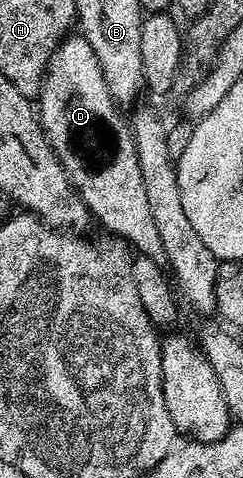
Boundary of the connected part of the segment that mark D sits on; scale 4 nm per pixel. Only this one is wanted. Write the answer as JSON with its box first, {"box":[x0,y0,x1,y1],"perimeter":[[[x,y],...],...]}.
{"box":[37,33,167,268],"perimeter":[[[78,33],[68,34],[51,54],[43,76],[43,87],[37,96],[37,114],[47,135],[49,145],[59,158],[60,165],[71,178],[71,185],[78,191],[87,206],[90,218],[103,226],[106,232],[126,240],[140,255],[147,255],[162,268],[167,267],[165,245],[157,233],[153,213],[149,213],[149,197],[145,193],[145,180],[141,178],[141,165],[135,148],[135,138],[126,114],[122,115],[120,104],[113,101],[109,85],[105,85],[105,73],[93,53],[93,45]]]}

